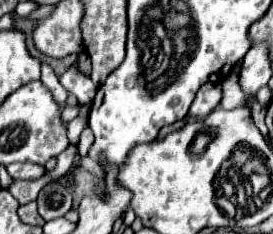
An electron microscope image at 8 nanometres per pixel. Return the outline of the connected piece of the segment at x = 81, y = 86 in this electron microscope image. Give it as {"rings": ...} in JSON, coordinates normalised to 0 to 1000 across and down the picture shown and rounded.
{"rings":[[[286,269],[256,278],[256,295],[234,312],[227,363],[249,380],[249,397],[278,406],[293,440],[330,440],[352,406],[352,363],[286,295]]]}

